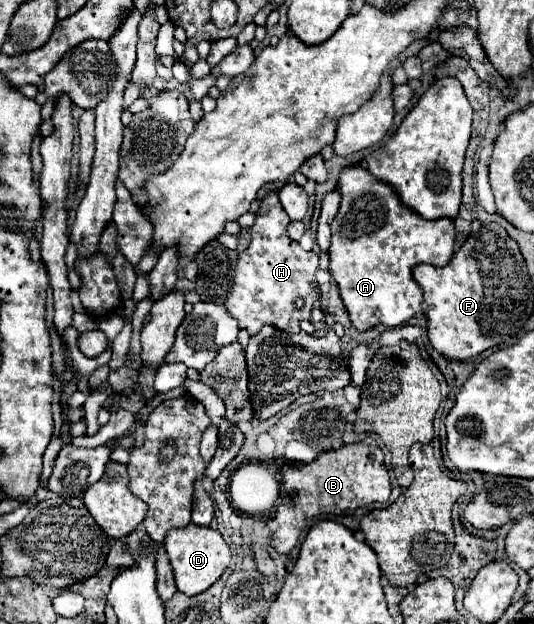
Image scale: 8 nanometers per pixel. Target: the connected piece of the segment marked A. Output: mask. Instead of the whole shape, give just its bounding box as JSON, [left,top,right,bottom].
[329,164,455,332]

